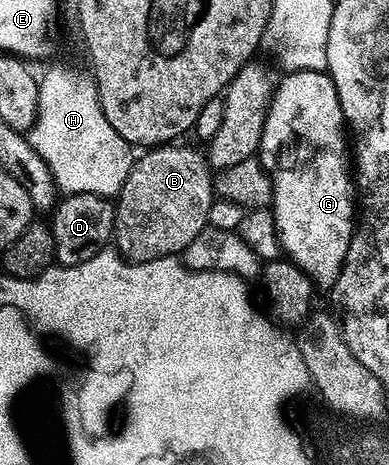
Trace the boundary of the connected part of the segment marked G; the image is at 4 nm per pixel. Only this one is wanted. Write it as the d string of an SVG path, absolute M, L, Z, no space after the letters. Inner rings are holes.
M294 70L283 76L286 77L279 84L277 81L270 97L256 156L262 161L262 168L269 174L273 186L271 205L281 249L319 289L333 289L356 231L356 184L352 179L348 129L342 118L336 86L325 71Z

